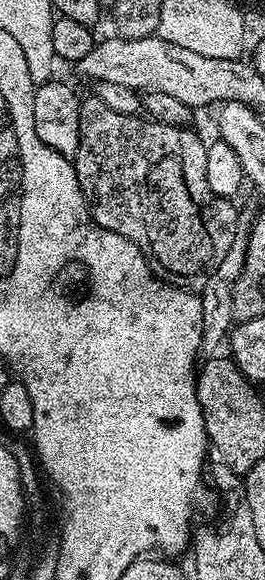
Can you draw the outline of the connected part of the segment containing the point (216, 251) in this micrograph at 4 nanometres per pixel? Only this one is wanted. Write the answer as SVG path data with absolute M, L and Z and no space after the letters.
M83 100L80 107L80 147L72 159L72 164L76 171L76 179L80 183L80 191L90 209L90 218L100 227L104 227L108 231L112 231L132 242L146 256L146 261L150 264L151 269L159 275L165 275L164 280L169 285L179 285L181 289L191 291L202 290L208 281L208 277L212 275L212 271L220 265L221 259L227 254L234 237L237 237L240 233L238 209L234 206L235 202L225 197L218 197L212 191L212 187L208 187L208 175L206 174L206 168L208 167L208 159L206 158L207 142L205 140L201 141L193 133L193 128L168 127L164 123L156 123L153 119L147 119L142 115L120 115L120 111L112 111L112 107L108 107L103 101L89 100Z

